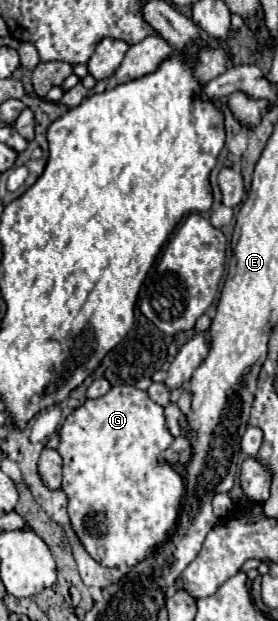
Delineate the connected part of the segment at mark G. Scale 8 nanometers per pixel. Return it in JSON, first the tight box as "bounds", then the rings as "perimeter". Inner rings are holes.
{"bounds":[57,385,185,567],"perimeter":[[[131,385],[111,387],[111,391],[107,395],[97,397],[97,399],[87,399],[81,407],[77,407],[65,419],[63,427],[59,429],[59,447],[57,447],[57,451],[63,457],[63,491],[69,497],[71,525],[73,525],[79,541],[83,541],[87,553],[91,553],[91,557],[95,557],[95,561],[99,561],[101,565],[107,565],[107,567],[127,565],[127,567],[131,567],[131,565],[143,561],[143,557],[147,557],[151,553],[151,549],[155,549],[157,545],[161,545],[169,537],[171,529],[175,527],[177,517],[179,517],[179,507],[181,507],[181,501],[183,501],[183,493],[185,493],[185,483],[183,483],[183,477],[171,469],[171,465],[159,465],[159,461],[157,461],[159,459],[159,453],[165,451],[171,443],[173,443],[173,437],[167,431],[163,407],[157,405],[155,401],[151,401],[145,391],[139,391],[137,387],[131,387]]]}

